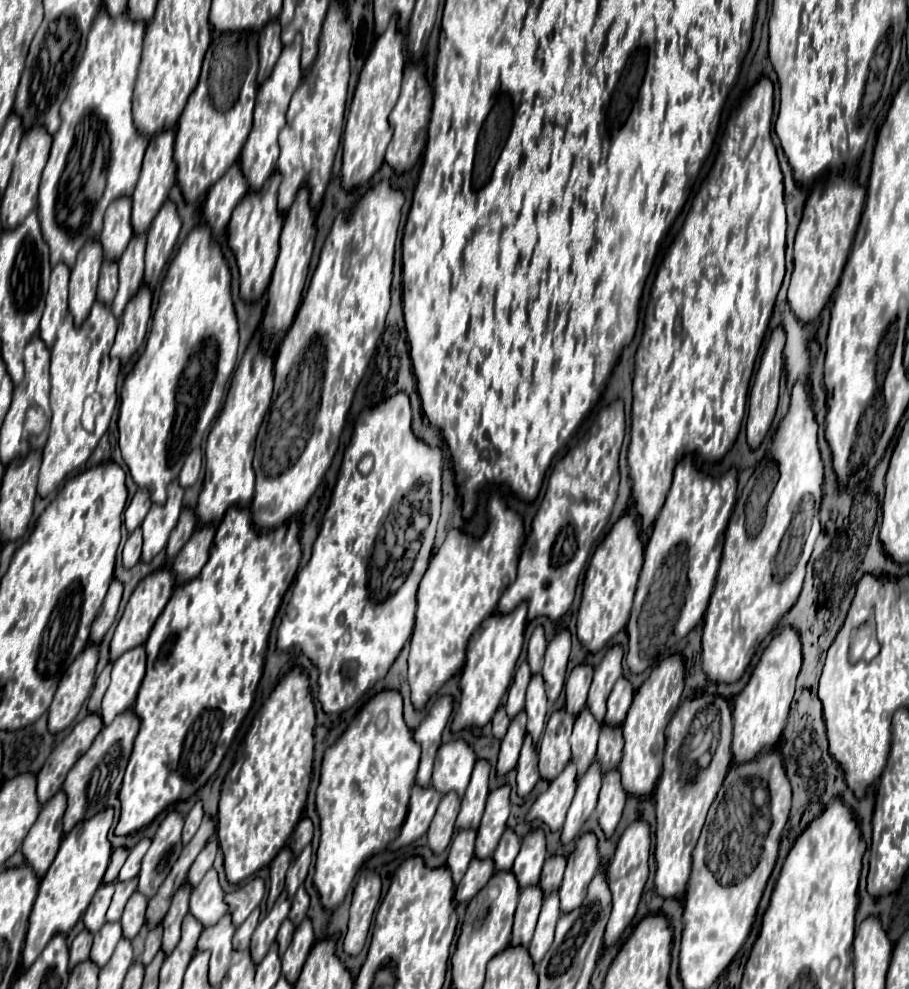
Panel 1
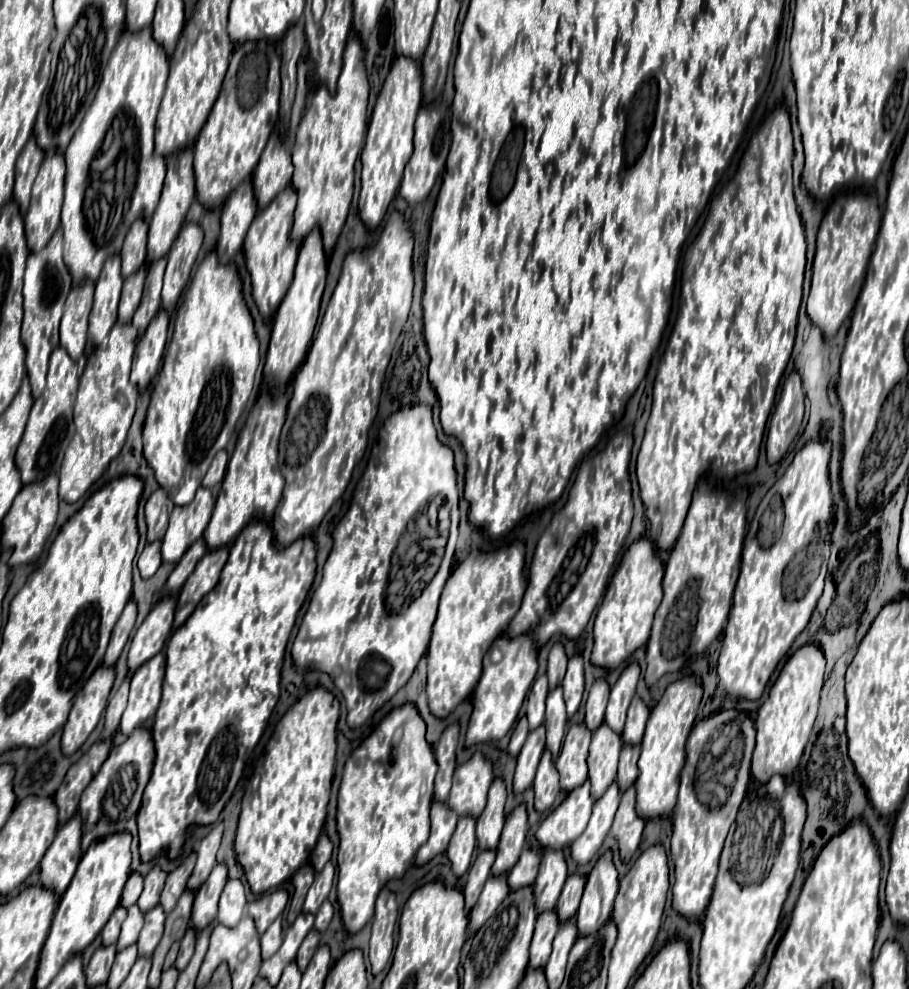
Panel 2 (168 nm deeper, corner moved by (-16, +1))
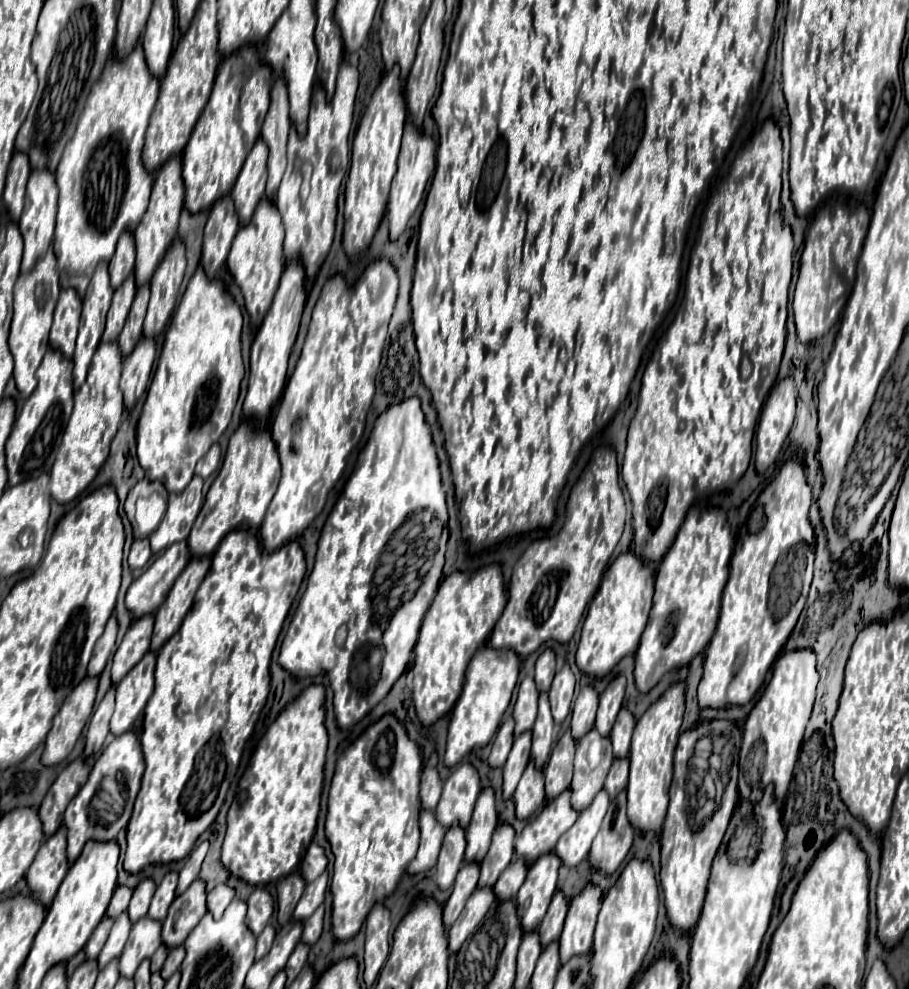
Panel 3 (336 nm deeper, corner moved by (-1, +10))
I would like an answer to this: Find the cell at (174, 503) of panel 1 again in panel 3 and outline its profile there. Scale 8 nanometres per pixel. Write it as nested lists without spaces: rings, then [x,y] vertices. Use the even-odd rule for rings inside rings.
[[[193,476],[189,486],[179,494],[169,494],[169,506],[159,528],[151,534],[153,552],[161,552],[189,536],[191,526],[203,506],[203,478]]]

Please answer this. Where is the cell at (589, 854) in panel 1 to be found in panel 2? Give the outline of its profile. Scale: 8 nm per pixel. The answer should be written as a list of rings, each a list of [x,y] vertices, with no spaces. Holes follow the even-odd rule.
[[[604,851],[594,869],[586,877],[584,895],[576,913],[578,935],[588,935],[600,929],[610,919],[614,897],[618,893],[618,871],[612,863],[612,853]]]

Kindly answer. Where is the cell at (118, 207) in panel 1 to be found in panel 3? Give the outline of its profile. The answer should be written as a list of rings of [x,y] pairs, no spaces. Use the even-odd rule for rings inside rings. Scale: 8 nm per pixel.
[[[123,232],[121,240],[117,242],[117,250],[113,254],[113,260],[109,262],[109,274],[111,274],[111,286],[119,288],[125,278],[133,272],[135,266],[135,242],[131,232]]]

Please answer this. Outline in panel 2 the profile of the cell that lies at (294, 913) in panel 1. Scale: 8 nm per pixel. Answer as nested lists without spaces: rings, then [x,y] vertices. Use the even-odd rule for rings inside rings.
[[[326,899],[322,905],[320,905],[320,909],[316,911],[316,921],[314,921],[314,929],[316,931],[324,931],[326,927],[328,927],[328,923],[330,923],[330,919],[332,919],[332,905],[330,905],[330,901]]]

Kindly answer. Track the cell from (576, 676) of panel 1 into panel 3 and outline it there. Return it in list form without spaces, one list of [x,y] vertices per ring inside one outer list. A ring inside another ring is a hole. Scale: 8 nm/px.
[[[591,686],[583,688],[573,704],[573,714],[571,714],[573,740],[579,740],[581,736],[585,736],[593,728],[597,706],[599,706],[599,694]]]

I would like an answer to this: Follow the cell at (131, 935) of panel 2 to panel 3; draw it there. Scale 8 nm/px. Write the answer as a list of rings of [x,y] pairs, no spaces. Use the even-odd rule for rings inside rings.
[[[121,914],[115,924],[113,924],[113,930],[109,934],[109,940],[105,944],[105,948],[101,950],[99,954],[99,968],[103,970],[113,958],[119,958],[121,952],[123,952],[123,946],[129,938],[129,930],[131,930],[131,922],[129,922],[129,916],[127,914]]]

